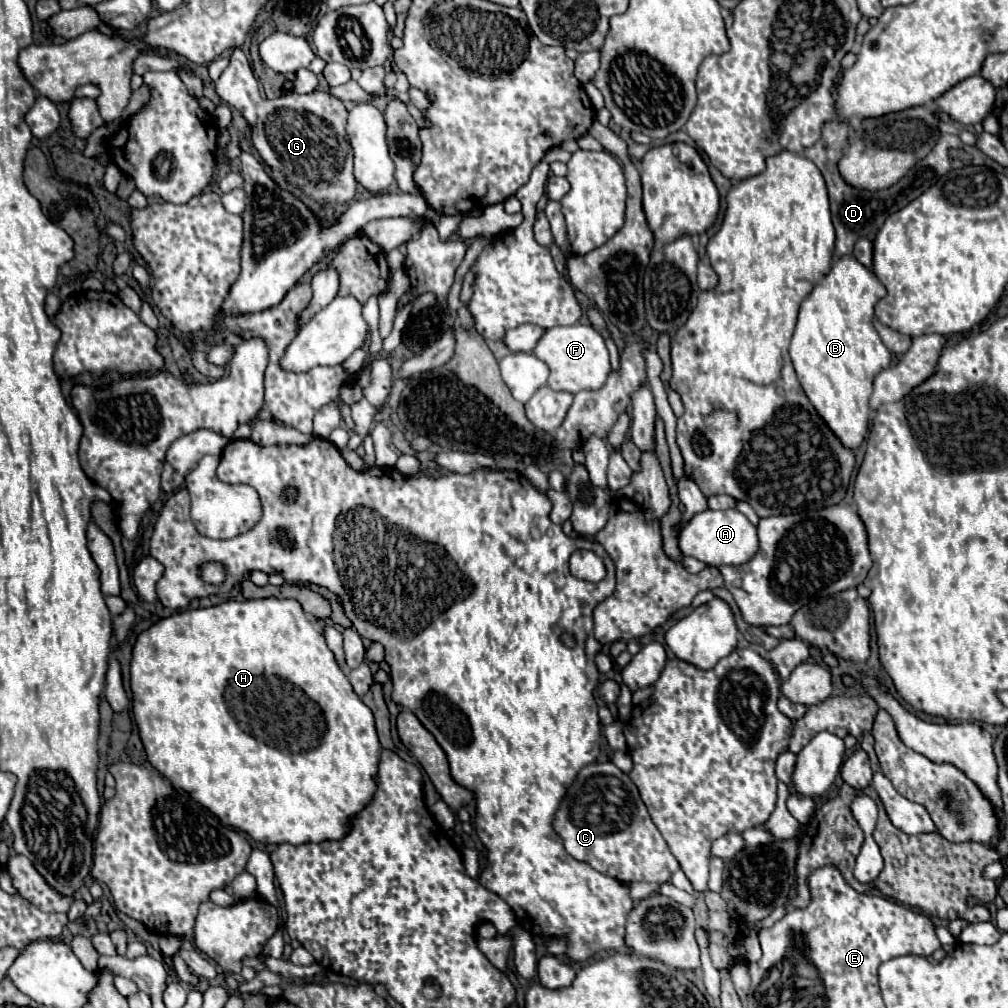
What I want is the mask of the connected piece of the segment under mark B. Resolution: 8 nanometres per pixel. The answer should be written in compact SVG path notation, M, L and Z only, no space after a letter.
M853 257L837 259L831 271L815 285L813 293L801 303L799 319L789 347L789 355L793 359L793 367L805 395L819 411L819 417L843 443L843 447L851 451L855 451L863 443L869 431L869 397L873 393L873 379L891 363L891 353L873 327L873 307L881 297L885 297L885 293L887 291L879 283L879 279L859 261L855 261Z

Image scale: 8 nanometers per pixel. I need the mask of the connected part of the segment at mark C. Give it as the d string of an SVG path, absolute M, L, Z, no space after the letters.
M611 761L591 763L579 771L559 805L553 827L563 839L567 853L623 883L667 881L679 869L677 859L653 825L635 783Z

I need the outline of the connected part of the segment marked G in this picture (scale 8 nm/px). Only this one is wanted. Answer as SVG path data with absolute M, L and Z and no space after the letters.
M241 49L233 51L231 63L215 82L215 90L227 105L241 111L247 119L253 131L253 145L273 173L301 189L321 207L337 207L355 197L357 181L353 177L353 151L345 133L347 109L337 97L325 91L313 91L307 95L285 93L273 101L263 99L251 65Z

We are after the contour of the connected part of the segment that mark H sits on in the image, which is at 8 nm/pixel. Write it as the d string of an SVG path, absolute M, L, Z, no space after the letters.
M251 599L251 601L225 601L207 609L193 609L161 619L137 637L131 659L131 689L133 689L133 715L139 727L143 747L149 763L171 781L173 787L187 791L197 803L215 813L221 823L245 831L259 843L323 843L341 841L351 831L351 821L375 793L375 775L379 767L381 743L375 731L375 719L371 709L355 695L343 669L337 665L333 651L327 647L325 637L309 621L305 611L295 599Z

